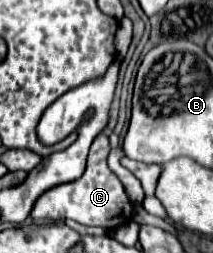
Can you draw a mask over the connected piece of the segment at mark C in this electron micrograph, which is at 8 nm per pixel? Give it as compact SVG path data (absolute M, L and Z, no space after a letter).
M99 133L91 145L89 159L87 159L87 171L71 183L57 185L49 191L45 191L39 201L35 203L31 217L33 219L53 219L53 221L65 221L73 219L83 225L95 225L103 229L117 229L123 225L123 221L131 221L133 205L123 189L123 183L117 179L117 175L107 165L107 155L111 151L109 137L105 133Z

